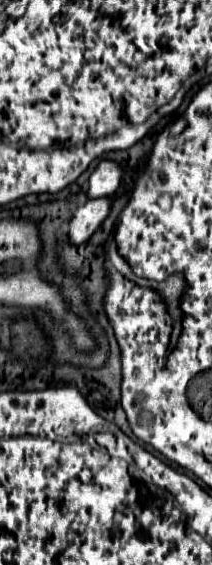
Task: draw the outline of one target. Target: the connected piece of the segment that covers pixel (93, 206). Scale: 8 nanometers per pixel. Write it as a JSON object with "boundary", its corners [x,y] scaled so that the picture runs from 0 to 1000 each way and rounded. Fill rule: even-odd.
{"boundary":[[[505,349],[505,352],[420,352],[401,363],[382,363],[325,391],[325,412],[316,412],[325,434],[363,437],[401,430],[514,381],[524,359],[533,352]]]}

